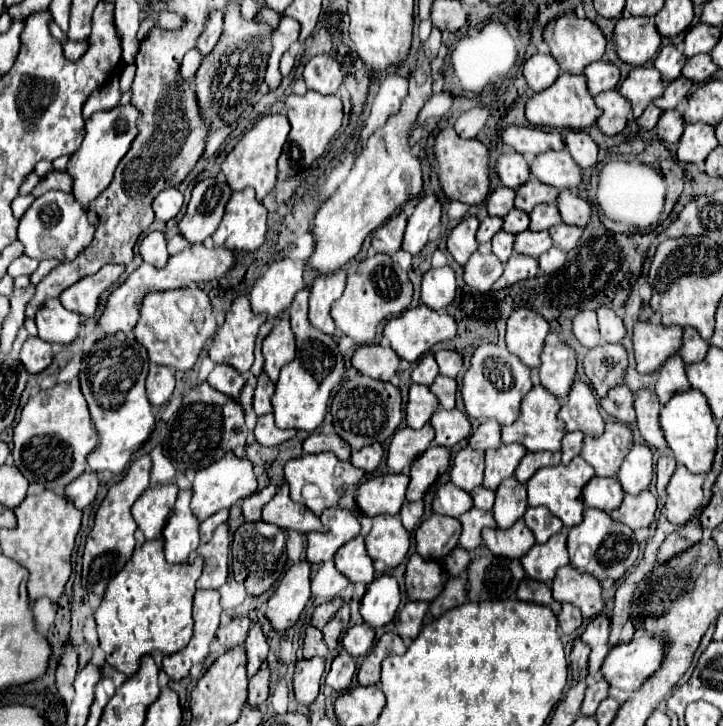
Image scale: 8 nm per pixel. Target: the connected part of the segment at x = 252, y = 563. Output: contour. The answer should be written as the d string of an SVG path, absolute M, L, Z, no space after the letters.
M246 522L242 524L232 538L230 554L232 554L232 574L234 580L246 586L250 596L260 596L274 586L274 582L284 574L286 566L286 532L278 526L266 522Z

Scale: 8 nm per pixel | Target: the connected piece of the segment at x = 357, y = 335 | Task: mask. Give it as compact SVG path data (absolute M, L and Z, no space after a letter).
M374 254L358 262L346 278L346 290L336 304L332 304L332 320L340 332L350 336L356 344L370 344L376 336L376 326L382 320L400 316L412 300L412 282L408 274L386 254Z

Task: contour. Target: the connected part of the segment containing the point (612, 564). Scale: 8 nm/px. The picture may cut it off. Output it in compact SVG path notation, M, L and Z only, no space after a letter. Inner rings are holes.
M586 508L584 510L584 520L580 526L572 526L568 530L568 554L570 554L570 564L594 576L596 580L620 580L636 562L638 558L638 542L632 536L632 530L620 522L614 522L608 512L600 512L596 508Z

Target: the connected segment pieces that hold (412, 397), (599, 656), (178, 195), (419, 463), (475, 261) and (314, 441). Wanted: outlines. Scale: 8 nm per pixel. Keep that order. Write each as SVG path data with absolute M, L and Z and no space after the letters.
M412 384L408 392L408 404L406 404L406 426L414 430L422 428L438 410L438 406L440 404L428 386Z
M600 614L594 620L590 620L590 624L586 626L586 630L580 636L592 648L590 660L588 660L588 672L590 674L596 674L600 670L604 656L610 650L608 634L610 634L610 620L608 620L606 614Z
M166 188L162 190L156 198L154 198L154 214L156 214L156 220L172 220L180 208L184 204L184 196L178 188Z
M432 444L424 452L424 456L416 458L410 468L410 486L406 492L406 500L410 500L410 502L422 500L424 492L436 482L436 478L446 472L448 460L450 460L448 450L444 446L436 446L436 444Z
M476 250L464 264L464 282L478 292L490 292L492 284L502 276L502 272L504 266L492 252L482 254Z
M312 432L312 434L304 440L304 452L308 452L308 454L334 452L340 460L348 460L348 458L350 458L350 446L348 446L338 434Z

